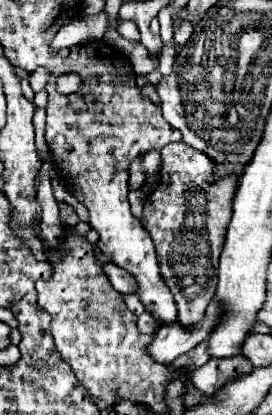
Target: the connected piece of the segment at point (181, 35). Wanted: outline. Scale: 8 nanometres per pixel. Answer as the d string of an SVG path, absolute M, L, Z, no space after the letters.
M177 16L177 18L175 18L173 28L174 41L180 46L186 44L194 31L193 24L190 23L188 20L181 18L180 16Z

